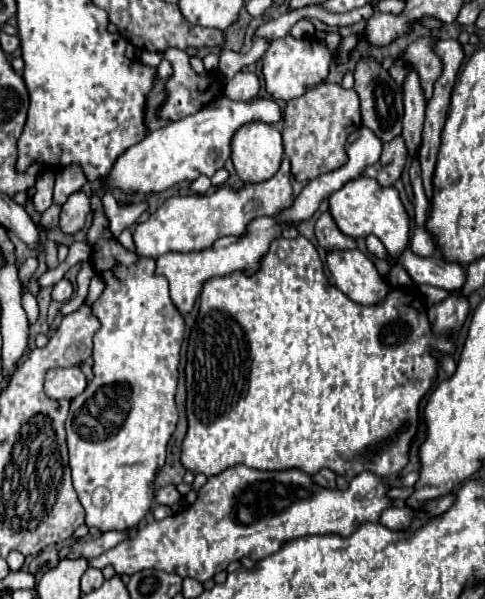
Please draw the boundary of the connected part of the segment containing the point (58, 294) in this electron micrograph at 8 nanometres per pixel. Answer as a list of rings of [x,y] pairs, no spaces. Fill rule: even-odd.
[[[62,278],[62,280],[52,288],[52,300],[56,300],[56,302],[66,302],[66,300],[70,300],[72,292],[74,292],[74,288],[72,288],[70,280]]]

